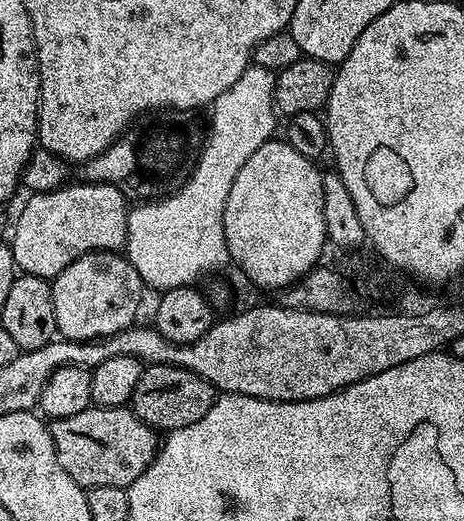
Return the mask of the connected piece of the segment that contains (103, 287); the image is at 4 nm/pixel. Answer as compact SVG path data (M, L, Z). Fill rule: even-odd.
M99 251L80 255L50 286L52 303L56 307L58 333L68 341L97 341L129 329L139 320L138 304L142 301L144 286L136 267L118 251Z

